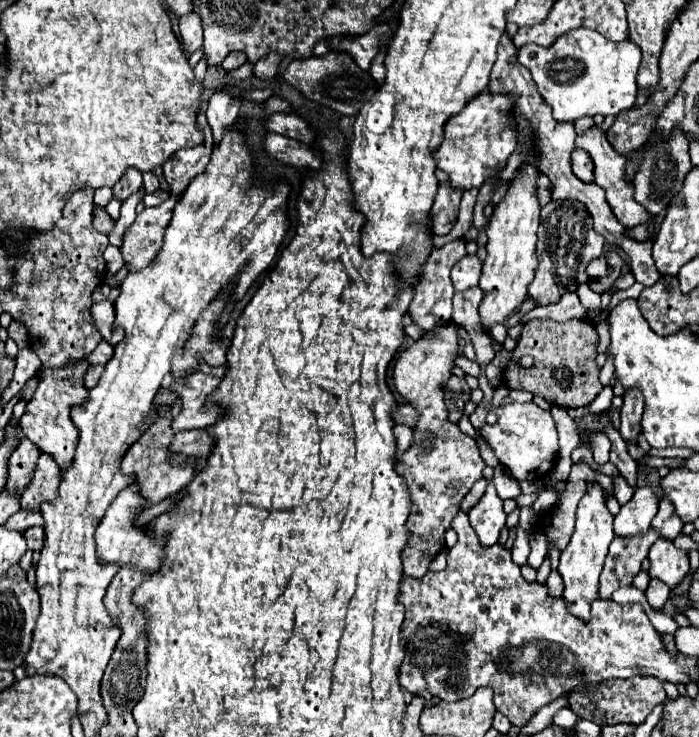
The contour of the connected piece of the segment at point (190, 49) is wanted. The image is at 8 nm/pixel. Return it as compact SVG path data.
M188 13L180 17L180 35L184 43L186 55L192 55L198 47L202 47L202 19L196 13Z

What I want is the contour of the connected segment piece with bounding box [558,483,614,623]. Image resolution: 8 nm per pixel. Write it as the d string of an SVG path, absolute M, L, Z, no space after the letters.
M590 483L584 499L578 505L576 529L572 533L568 547L560 555L560 565L558 565L558 573L564 581L564 595L562 597L566 601L566 607L568 607L568 611L572 611L572 615L582 619L584 623L588 623L588 619L590 619L590 603L600 599L598 577L602 573L602 565L608 555L608 545L612 539L614 539L612 515L606 507L604 491L598 483Z

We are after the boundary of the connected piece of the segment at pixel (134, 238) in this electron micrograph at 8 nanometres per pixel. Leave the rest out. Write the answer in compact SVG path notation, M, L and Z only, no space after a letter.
M168 197L158 207L144 209L136 221L126 229L122 243L122 257L128 269L144 269L160 249L164 229L170 223L172 209L178 197Z

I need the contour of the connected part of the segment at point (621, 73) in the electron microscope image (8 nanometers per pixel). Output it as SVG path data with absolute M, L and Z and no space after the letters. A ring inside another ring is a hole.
M574 29L552 47L528 43L518 49L518 61L530 69L540 95L554 109L556 121L576 121L584 115L618 115L636 103L636 73L642 51L632 41L612 43L596 31Z

